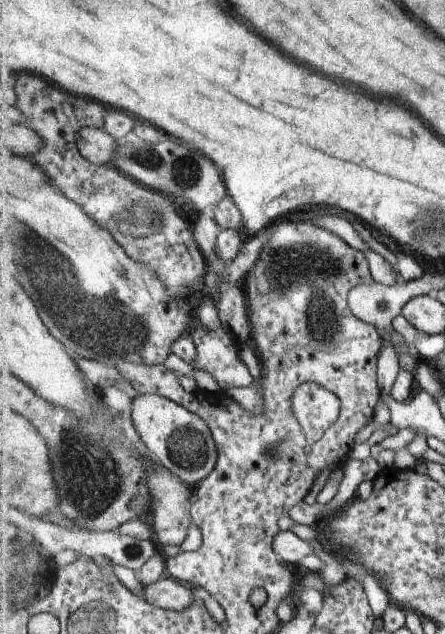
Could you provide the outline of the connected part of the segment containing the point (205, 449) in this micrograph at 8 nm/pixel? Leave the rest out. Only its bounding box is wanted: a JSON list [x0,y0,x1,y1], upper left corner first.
[132,394,217,488]

